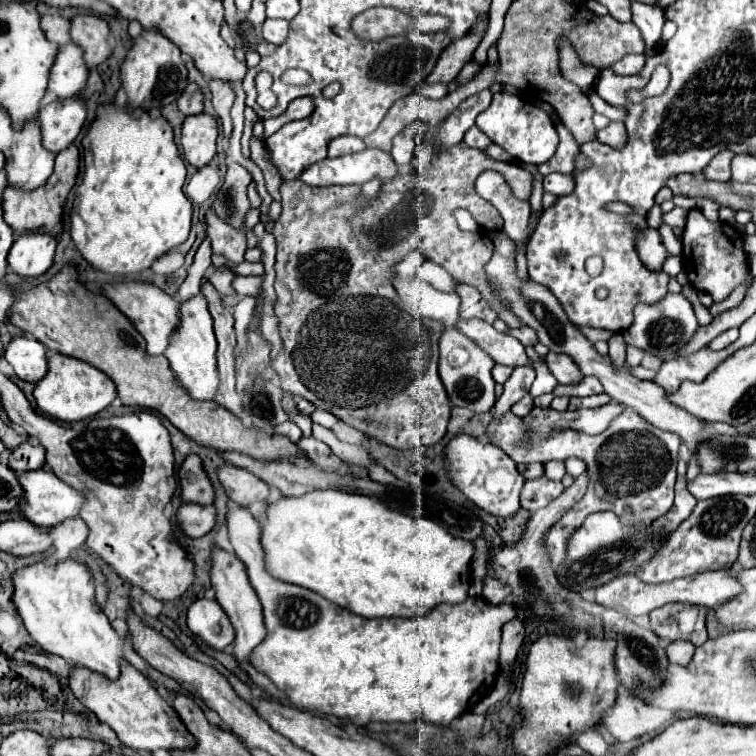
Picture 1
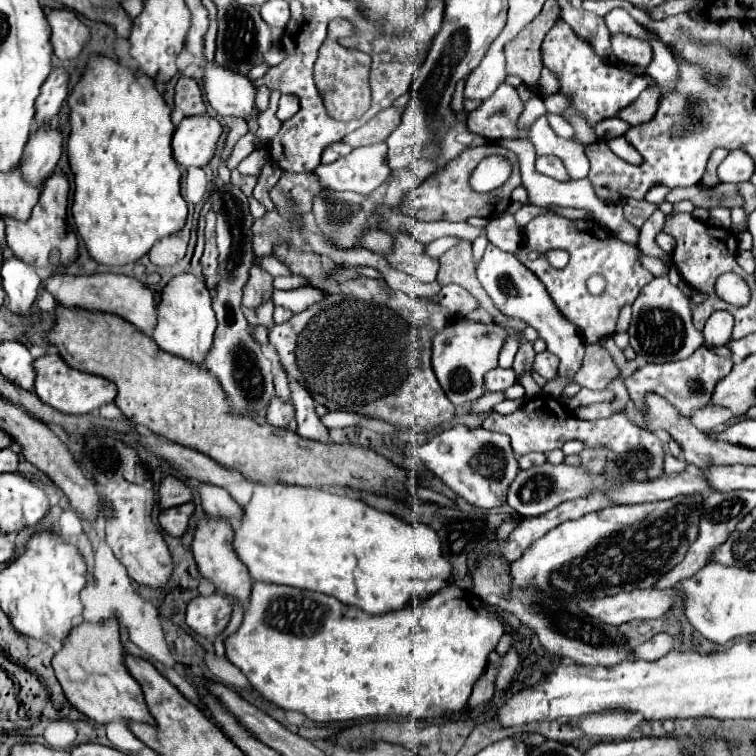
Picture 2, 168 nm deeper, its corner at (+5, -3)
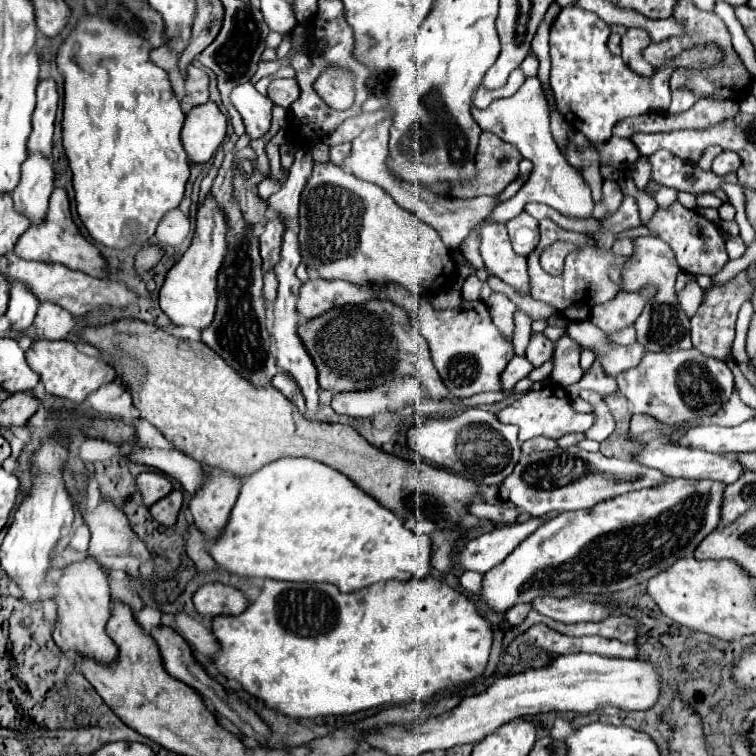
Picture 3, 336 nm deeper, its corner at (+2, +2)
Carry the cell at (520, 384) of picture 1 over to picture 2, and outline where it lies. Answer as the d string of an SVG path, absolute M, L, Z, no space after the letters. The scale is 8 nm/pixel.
M524 341L516 353L516 359L514 359L514 365L512 369L516 371L516 375L524 373L524 371L530 371L532 369L532 361L534 361L534 349L532 349L532 341Z

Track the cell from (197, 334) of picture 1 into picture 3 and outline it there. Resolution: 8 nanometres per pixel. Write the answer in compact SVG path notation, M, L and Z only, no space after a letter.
M207 196L205 204L197 210L197 238L183 254L183 258L167 272L165 284L159 290L161 310L169 316L175 326L193 326L205 330L211 326L217 308L217 272L225 256L225 236L227 224L223 212L217 208L215 200Z

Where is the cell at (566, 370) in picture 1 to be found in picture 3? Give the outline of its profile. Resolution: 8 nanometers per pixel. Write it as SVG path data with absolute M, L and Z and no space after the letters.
M533 334L527 346L527 360L537 368L553 358L553 342L549 342L543 334Z

